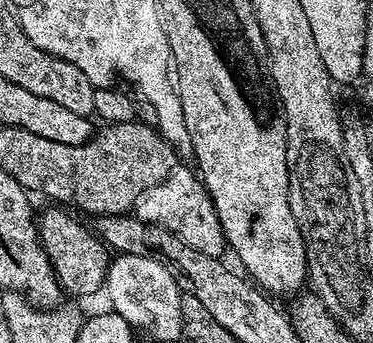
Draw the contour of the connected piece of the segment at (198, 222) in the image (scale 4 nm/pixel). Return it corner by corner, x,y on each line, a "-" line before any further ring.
178,164
167,180
147,190
137,201
135,215
141,221
158,225
182,237
188,245
195,247
195,251
203,251
203,255
215,257
224,254
227,242
217,221
217,209
205,190
204,181
190,166
189,170
185,165
188,164

